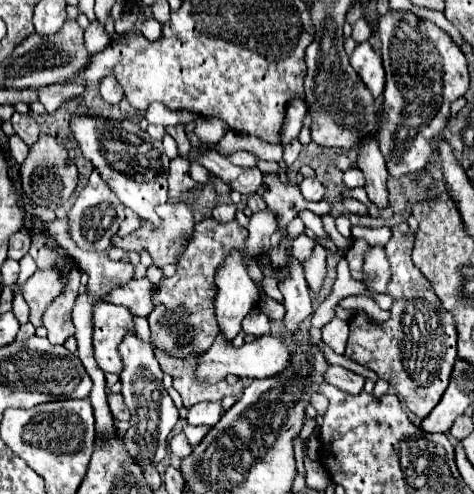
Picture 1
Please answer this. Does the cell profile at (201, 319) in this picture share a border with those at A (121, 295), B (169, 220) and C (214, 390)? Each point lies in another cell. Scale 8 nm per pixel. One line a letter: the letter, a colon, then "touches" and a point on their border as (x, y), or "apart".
A: touches (152, 301)
B: touches (188, 240)
C: touches (177, 354)

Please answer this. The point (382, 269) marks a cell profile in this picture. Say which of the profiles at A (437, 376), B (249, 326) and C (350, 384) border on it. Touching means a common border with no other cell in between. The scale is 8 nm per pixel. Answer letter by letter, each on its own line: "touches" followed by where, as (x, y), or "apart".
A: touches (389, 268)
B: apart
C: apart

